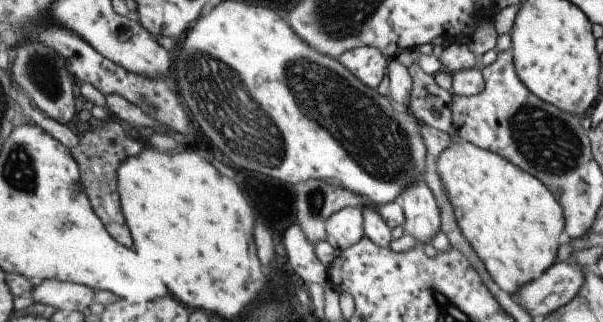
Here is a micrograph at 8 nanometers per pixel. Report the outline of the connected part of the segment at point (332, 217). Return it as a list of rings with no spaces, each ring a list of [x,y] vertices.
[[[352,206],[330,213],[324,219],[323,227],[328,244],[336,252],[348,248],[364,237],[361,210]]]

